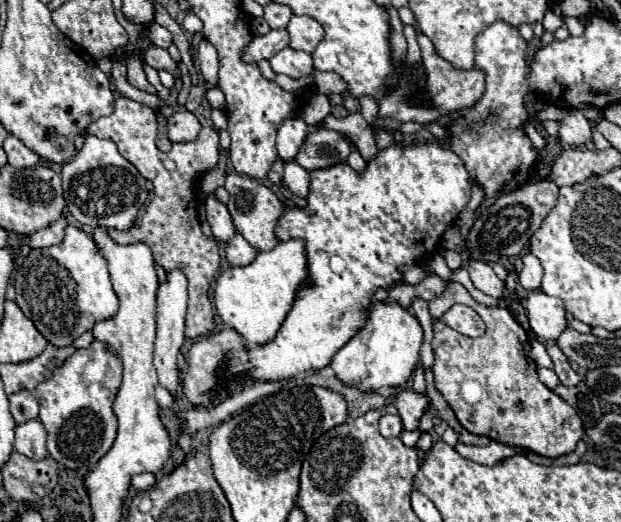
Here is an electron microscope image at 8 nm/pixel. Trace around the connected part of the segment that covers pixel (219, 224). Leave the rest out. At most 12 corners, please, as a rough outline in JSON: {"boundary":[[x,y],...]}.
{"boundary":[[215,195],[205,199],[213,237],[227,243],[235,235],[229,211]]}

